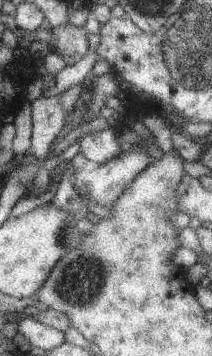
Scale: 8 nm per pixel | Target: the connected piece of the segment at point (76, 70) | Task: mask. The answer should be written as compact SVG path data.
M100 31L98 33L88 33L88 43L90 49L86 51L86 55L79 59L75 64L64 67L54 76L54 87L45 89L38 97L52 97L57 94L66 92L68 88L74 84L80 84L81 81L89 75L91 68L97 60L96 48L100 41Z

